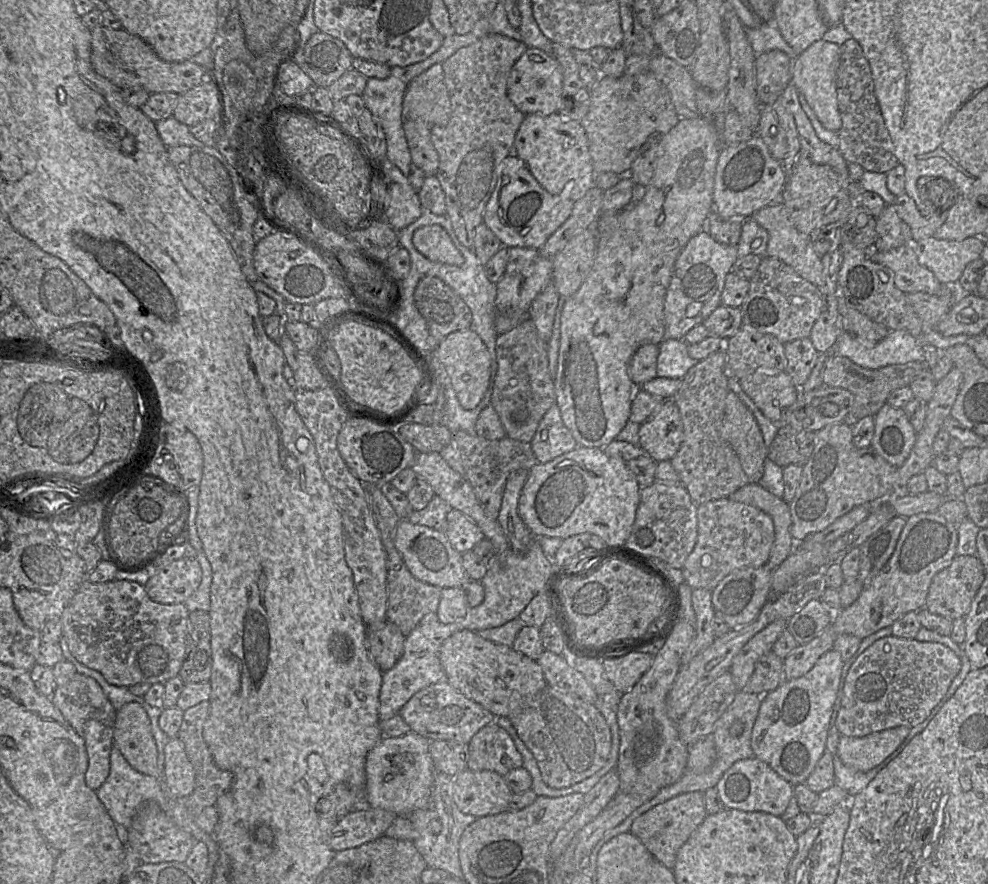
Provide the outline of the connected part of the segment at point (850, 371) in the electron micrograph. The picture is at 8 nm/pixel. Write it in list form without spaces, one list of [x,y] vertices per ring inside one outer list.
[[[832,355],[822,368],[823,385],[841,387],[851,394],[851,406],[841,417],[842,425],[853,425],[864,417],[872,417],[884,404],[885,397],[895,387],[907,387],[910,380],[919,372],[921,365],[896,363],[880,368],[863,368],[853,364],[848,359]]]

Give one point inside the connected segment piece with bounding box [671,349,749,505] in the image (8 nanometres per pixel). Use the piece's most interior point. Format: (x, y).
(707, 466)

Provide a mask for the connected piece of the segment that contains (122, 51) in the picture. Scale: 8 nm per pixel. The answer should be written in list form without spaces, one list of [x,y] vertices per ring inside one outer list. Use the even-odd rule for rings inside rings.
[[[102,25],[91,30],[90,61],[97,74],[108,79],[119,89],[141,87],[149,94],[174,92],[180,95],[201,84],[209,76],[204,67],[191,60],[164,61],[139,36],[122,28],[110,29]]]

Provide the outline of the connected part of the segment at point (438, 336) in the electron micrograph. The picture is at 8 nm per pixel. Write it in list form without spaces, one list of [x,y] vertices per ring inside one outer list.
[[[435,276],[422,277],[415,288],[413,299],[427,323],[431,353],[448,334],[470,328],[470,308],[441,279]]]

